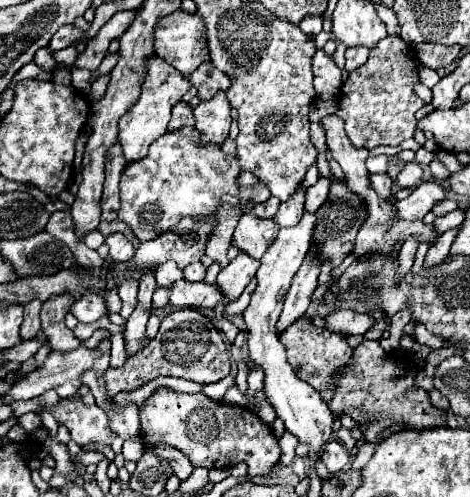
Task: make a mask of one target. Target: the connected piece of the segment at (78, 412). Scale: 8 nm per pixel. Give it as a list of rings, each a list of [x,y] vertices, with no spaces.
[[[79,395],[61,399],[59,405],[49,409],[57,419],[57,423],[63,423],[69,429],[71,439],[77,445],[87,445],[87,443],[111,445],[113,439],[117,437],[109,427],[107,413],[97,405],[85,407],[83,401],[79,401]]]

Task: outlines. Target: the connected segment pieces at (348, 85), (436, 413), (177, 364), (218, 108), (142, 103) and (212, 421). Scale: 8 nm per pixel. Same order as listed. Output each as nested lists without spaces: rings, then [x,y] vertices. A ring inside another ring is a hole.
[[[385,37],[375,49],[371,49],[367,63],[349,73],[347,81],[343,83],[335,115],[345,121],[345,131],[355,147],[373,149],[377,145],[399,145],[405,139],[415,137],[415,111],[421,109],[424,102],[415,95],[413,85],[421,83],[421,67],[423,63],[413,59],[413,55],[403,53],[403,43],[399,37]]]
[[[363,341],[355,347],[351,365],[339,373],[339,385],[335,385],[335,395],[327,405],[337,417],[349,415],[361,429],[365,443],[377,443],[381,433],[393,425],[415,431],[447,425],[447,413],[433,407],[427,391],[413,385],[415,367],[419,363],[411,353],[387,353],[377,341]]]
[[[179,309],[169,313],[161,321],[159,333],[155,335],[155,339],[149,341],[149,345],[143,351],[139,351],[135,357],[129,357],[127,363],[119,369],[109,367],[105,373],[105,383],[107,383],[107,393],[113,399],[115,393],[137,389],[159,375],[181,377],[207,385],[221,381],[223,377],[229,375],[229,371],[231,371],[229,349],[221,333],[213,327],[213,323],[195,309]]]
[[[215,93],[211,101],[201,101],[195,107],[195,127],[203,133],[203,141],[223,143],[229,135],[231,125],[231,105],[227,93]]]
[[[151,55],[147,59],[147,75],[141,85],[141,95],[135,105],[119,119],[118,142],[123,147],[123,155],[127,161],[137,161],[147,155],[147,149],[153,141],[157,141],[163,133],[167,133],[167,123],[171,119],[171,109],[181,101],[181,97],[189,91],[191,83],[183,73],[179,73],[175,67],[171,67],[167,61],[163,61],[157,55]]]
[[[157,389],[141,409],[141,439],[147,445],[167,443],[181,449],[193,467],[225,469],[245,461],[249,475],[263,475],[279,461],[281,447],[273,429],[263,423],[251,409],[213,401],[205,393],[179,393]]]

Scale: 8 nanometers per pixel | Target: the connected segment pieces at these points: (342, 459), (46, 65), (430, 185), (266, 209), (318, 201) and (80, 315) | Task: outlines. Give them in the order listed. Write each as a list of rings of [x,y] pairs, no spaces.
[[[337,439],[333,441],[327,441],[327,445],[323,447],[323,453],[321,453],[321,459],[323,463],[327,465],[329,473],[337,473],[345,467],[345,463],[349,461],[349,451],[345,449],[345,445]]]
[[[47,47],[39,49],[39,53],[35,53],[35,63],[39,67],[43,67],[43,69],[55,69],[57,67],[57,63],[53,61],[53,57],[51,57],[51,53],[49,53]]]
[[[431,179],[427,183],[417,185],[407,199],[395,201],[393,207],[395,207],[397,219],[417,219],[417,215],[419,215],[419,219],[423,219],[423,215],[429,213],[431,207],[443,197],[445,197],[445,191],[443,191],[441,183]]]
[[[273,195],[267,199],[267,201],[263,201],[263,203],[259,203],[259,205],[255,205],[255,215],[257,217],[273,217],[275,213],[277,213],[277,207],[279,207],[279,199],[275,199]]]
[[[319,177],[319,181],[307,189],[305,209],[307,211],[317,211],[323,205],[323,201],[327,201],[329,191],[331,191],[331,179],[329,177]]]
[[[85,293],[81,299],[77,299],[73,303],[71,313],[81,323],[93,323],[107,315],[107,303],[105,303],[103,295],[99,295],[99,293]]]

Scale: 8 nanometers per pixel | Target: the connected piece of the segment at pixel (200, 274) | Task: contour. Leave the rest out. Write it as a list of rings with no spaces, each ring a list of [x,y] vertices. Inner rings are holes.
[[[189,265],[189,267],[183,269],[183,273],[185,273],[187,281],[203,281],[207,267],[205,265]]]

